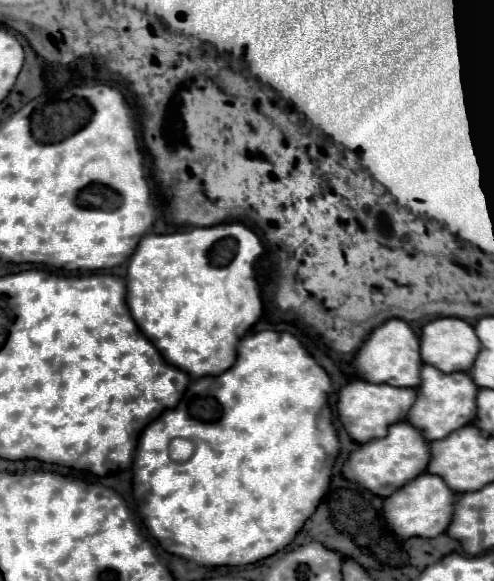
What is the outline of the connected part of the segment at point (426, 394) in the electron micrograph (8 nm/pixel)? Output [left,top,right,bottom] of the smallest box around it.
[408,366,478,442]

